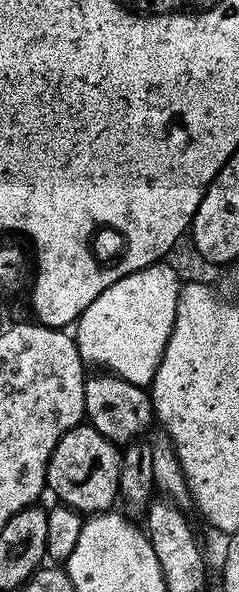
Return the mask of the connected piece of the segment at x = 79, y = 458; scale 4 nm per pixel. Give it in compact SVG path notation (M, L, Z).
M80 422L76 428L70 428L57 442L53 454L49 458L47 467L46 487L55 491L54 499L61 504L67 504L70 508L84 514L98 514L106 512L112 507L114 500L120 499L119 494L119 458L121 452L110 440L105 439L96 428L86 422Z

